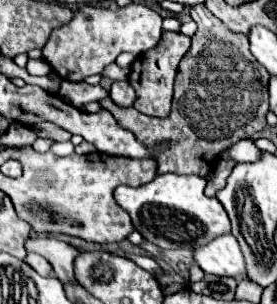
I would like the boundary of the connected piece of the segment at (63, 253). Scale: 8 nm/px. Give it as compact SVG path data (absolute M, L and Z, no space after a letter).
M51 237L27 239L25 247L27 247L27 251L43 255L53 265L57 279L61 283L77 283L75 273L73 273L73 261L79 255L79 251L75 247L71 247L69 243L51 239Z

